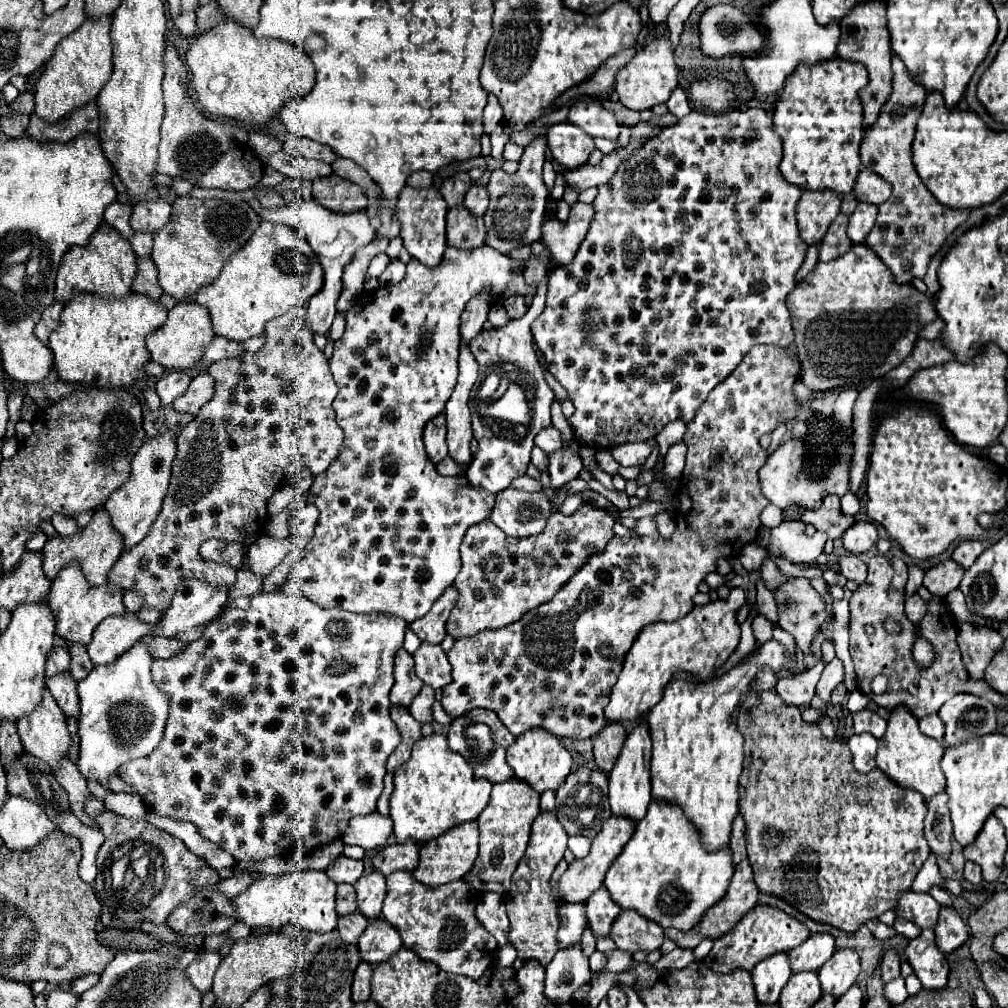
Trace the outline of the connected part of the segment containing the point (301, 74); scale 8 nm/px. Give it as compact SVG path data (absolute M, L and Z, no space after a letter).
M224 21L208 33L192 39L186 63L192 71L192 85L202 109L210 115L238 119L246 125L264 127L274 119L274 115L278 115L284 103L306 97L314 87L314 65L306 53L302 53L298 47L292 47L292 43L278 39L256 39L252 31L232 21Z

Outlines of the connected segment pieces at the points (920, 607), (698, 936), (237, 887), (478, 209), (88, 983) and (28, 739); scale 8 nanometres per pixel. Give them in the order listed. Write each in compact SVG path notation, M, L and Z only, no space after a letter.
M912 595L906 599L906 617L912 623L918 623L926 615L926 609L928 609L928 605L918 595Z
M748 859L744 863L740 863L736 869L734 869L734 875L732 875L732 881L730 881L730 887L724 895L724 899L712 907L712 911L708 911L708 915L704 917L704 923L700 923L700 927L694 927L692 931L688 933L682 933L682 931L676 931L676 929L668 929L666 931L666 937L670 937L678 947L682 949L694 949L702 939L706 937L712 937L712 941L716 941L718 937L726 935L728 931L732 931L736 927L736 923L756 907L756 899L758 899L758 887L754 883L754 875L752 875L752 867L748 863Z
M236 873L236 875L228 877L228 879L220 879L220 883L216 883L216 889L218 889L224 897L232 899L234 895L240 895L242 891L246 891L246 887L248 887L250 883L252 883L250 873Z
M472 185L464 197L464 209L468 209L474 217L482 217L488 207L488 193L482 185Z
M84 975L84 977L78 977L78 979L72 981L70 991L72 991L74 995L82 995L82 993L88 991L90 987L94 987L94 983L96 983L98 979L100 979L98 975Z
M44 691L44 699L40 707L36 707L34 715L18 721L18 735L24 751L48 763L50 769L62 765L62 759L68 755L72 745L66 715L60 711L48 691Z

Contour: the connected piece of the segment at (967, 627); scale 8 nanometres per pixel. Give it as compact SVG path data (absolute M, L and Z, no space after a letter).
M962 623L958 627L958 645L968 675L972 679L982 679L984 669L992 657L1004 647L1004 639L990 627L974 627L972 623Z

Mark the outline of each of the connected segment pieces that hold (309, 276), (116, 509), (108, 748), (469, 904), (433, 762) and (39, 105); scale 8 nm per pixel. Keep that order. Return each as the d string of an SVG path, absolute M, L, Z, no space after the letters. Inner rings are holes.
M262 221L248 243L224 263L220 277L198 291L196 303L208 307L216 335L246 341L264 333L270 319L308 303L322 287L324 271L306 237L288 225Z
M166 433L166 435L144 441L144 445L138 449L136 457L132 459L132 473L130 473L128 483L124 483L118 491L114 491L110 495L110 499L106 501L104 509L108 511L108 515L112 519L112 527L124 539L122 553L126 553L134 545L138 545L146 537L150 525L156 521L156 517L162 509L164 495L168 491L170 467L172 467L174 455L176 455L176 435L174 433Z
M138 639L126 653L114 663L94 667L86 679L78 683L80 695L80 759L78 767L86 779L108 783L118 769L132 759L148 755L162 739L168 719L168 695L152 681L154 655L148 649L148 641ZM116 707L116 723L114 723ZM116 725L116 735L114 735Z
M408 873L388 875L388 893L382 907L382 917L398 929L404 947L416 951L422 961L436 963L440 969L466 975L470 979L480 979L488 967L492 967L498 941L486 931L486 927L476 917L476 893L472 887L460 881L452 881L440 887L424 887Z
M430 735L416 741L412 757L394 775L394 793L390 799L390 817L398 843L412 839L422 845L440 837L448 829L476 821L490 803L492 785L486 779L472 779L472 767L456 755L444 735Z
M110 19L100 23L84 23L74 33L58 41L50 61L44 67L36 83L36 107L34 113L46 123L58 123L62 117L82 107L90 99L96 99L100 89L112 75L112 43L110 43Z

